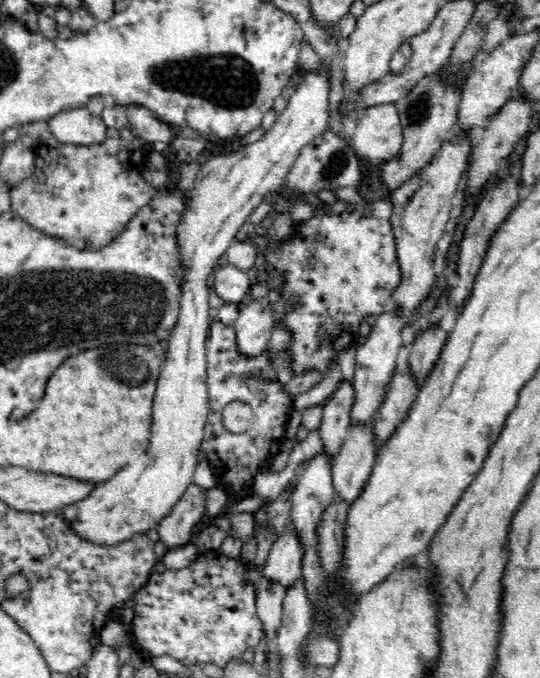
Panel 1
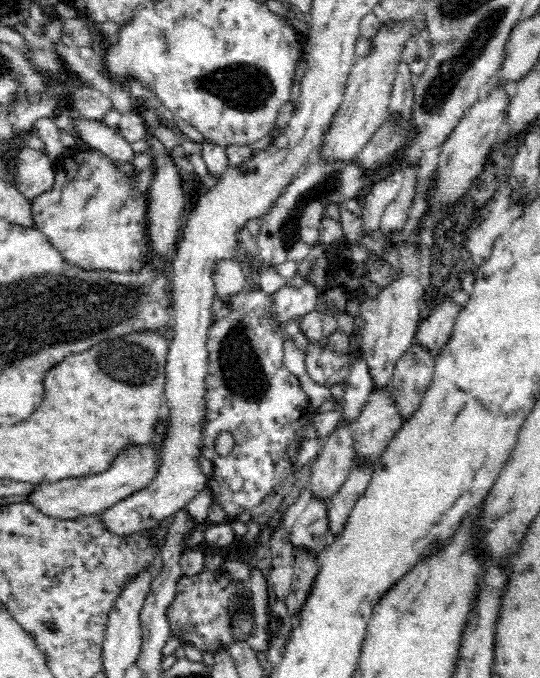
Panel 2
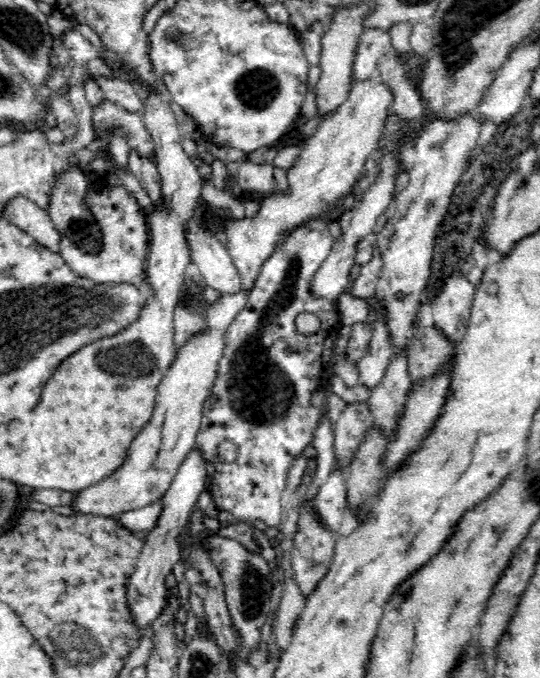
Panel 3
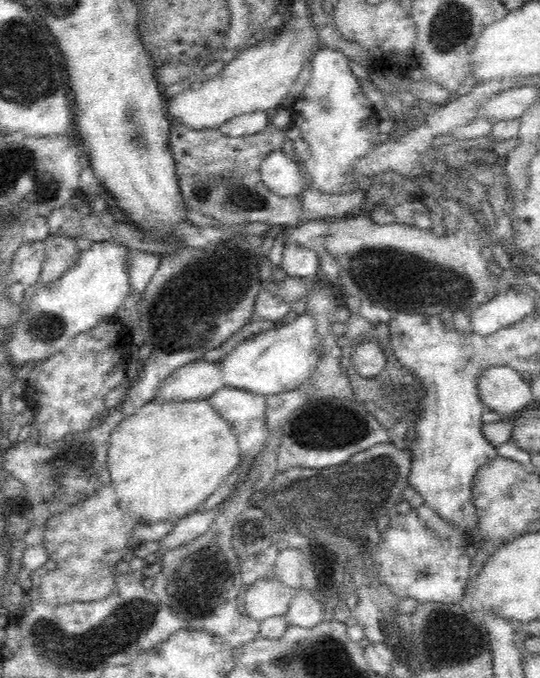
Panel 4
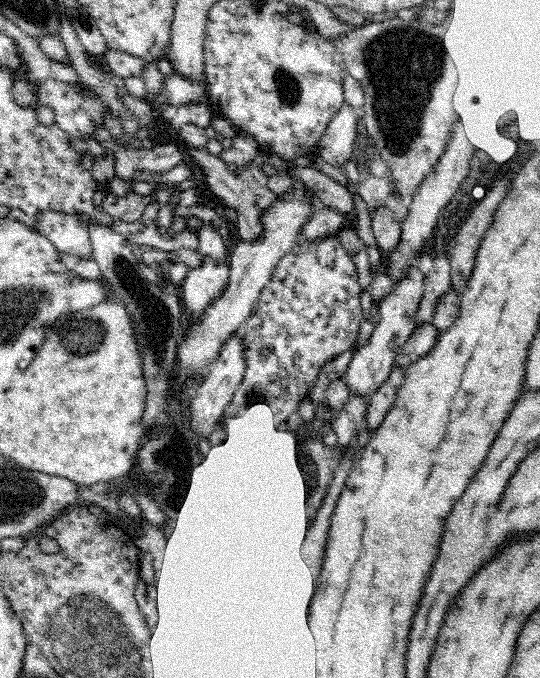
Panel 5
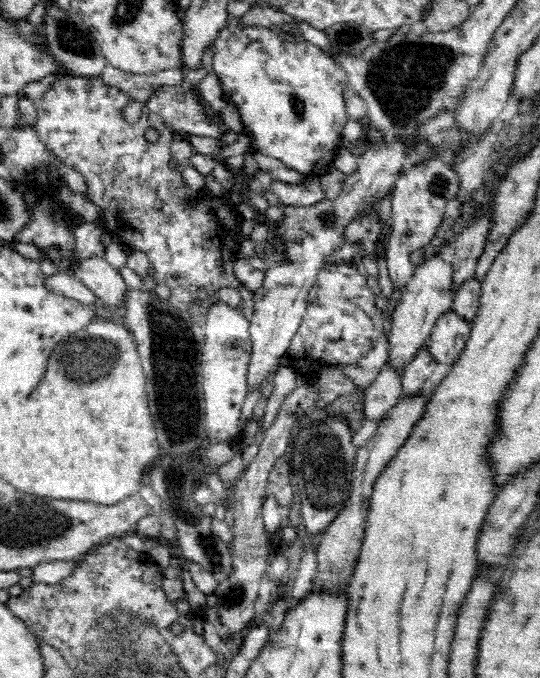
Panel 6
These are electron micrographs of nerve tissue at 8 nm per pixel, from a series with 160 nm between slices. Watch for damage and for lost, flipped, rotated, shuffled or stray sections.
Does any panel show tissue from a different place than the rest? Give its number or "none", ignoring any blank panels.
4

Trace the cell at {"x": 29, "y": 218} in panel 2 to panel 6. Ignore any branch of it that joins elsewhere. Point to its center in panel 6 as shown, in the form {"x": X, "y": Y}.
{"x": 106, "y": 281}

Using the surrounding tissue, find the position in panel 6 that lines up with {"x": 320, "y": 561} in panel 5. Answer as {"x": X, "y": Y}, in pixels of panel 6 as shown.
{"x": 340, "y": 571}

